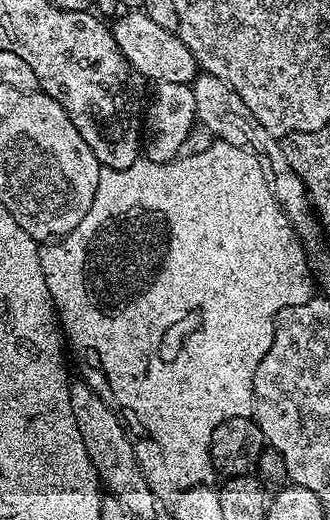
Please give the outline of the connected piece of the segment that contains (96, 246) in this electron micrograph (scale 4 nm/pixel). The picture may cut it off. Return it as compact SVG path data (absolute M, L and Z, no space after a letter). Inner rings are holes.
M215 142L207 148L208 152L195 152L188 160L184 158L176 158L171 161L169 166L136 166L134 168L126 168L125 170L113 170L112 168L100 167L99 170L99 192L93 194L93 206L89 210L89 214L85 214L85 218L81 218L81 222L77 222L74 232L65 234L61 239L56 238L42 245L43 273L45 274L45 286L49 286L49 294L51 301L57 313L57 319L61 325L61 331L65 337L66 343L73 351L79 355L79 360L88 368L91 373L85 376L86 383L90 384L99 397L116 412L119 413L120 421L125 425L128 433L134 437L135 457L139 460L143 472L147 475L147 480L151 484L151 489L157 494L174 494L177 492L186 492L189 488L196 488L198 484L210 485L211 479L216 479L217 473L215 467L211 465L211 439L213 438L213 430L217 430L217 426L221 426L223 420L227 420L229 416L251 416L253 412L253 397L251 395L251 377L257 374L257 366L259 360L265 358L267 346L273 342L275 337L275 321L281 310L285 310L289 304L300 304L309 299L309 291L307 292L307 279L312 279L312 271L309 269L309 260L299 256L299 248L301 244L295 239L295 229L291 227L289 218L284 216L281 206L276 204L275 196L269 191L269 180L266 175L261 174L261 160L258 156L252 156L250 152L241 152L237 146Z

